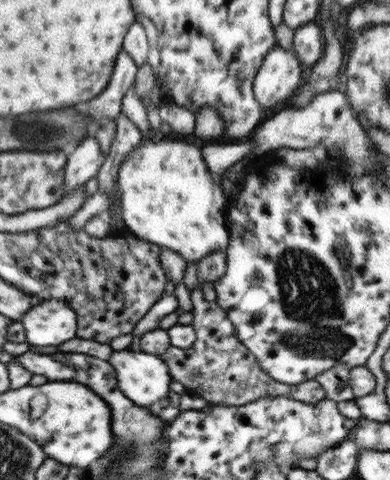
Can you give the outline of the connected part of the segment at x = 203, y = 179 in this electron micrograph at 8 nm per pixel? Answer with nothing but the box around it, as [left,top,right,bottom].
[118,140,229,261]

